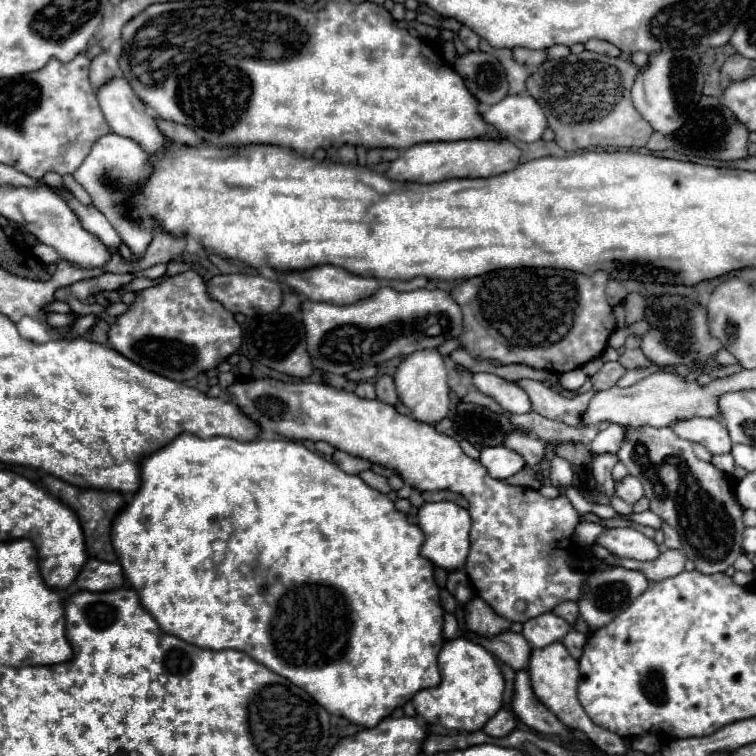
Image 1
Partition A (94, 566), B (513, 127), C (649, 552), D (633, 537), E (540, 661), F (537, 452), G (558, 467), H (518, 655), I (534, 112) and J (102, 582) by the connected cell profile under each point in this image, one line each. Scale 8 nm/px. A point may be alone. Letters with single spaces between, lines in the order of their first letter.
A J
B I
C D
E
F
G
H

